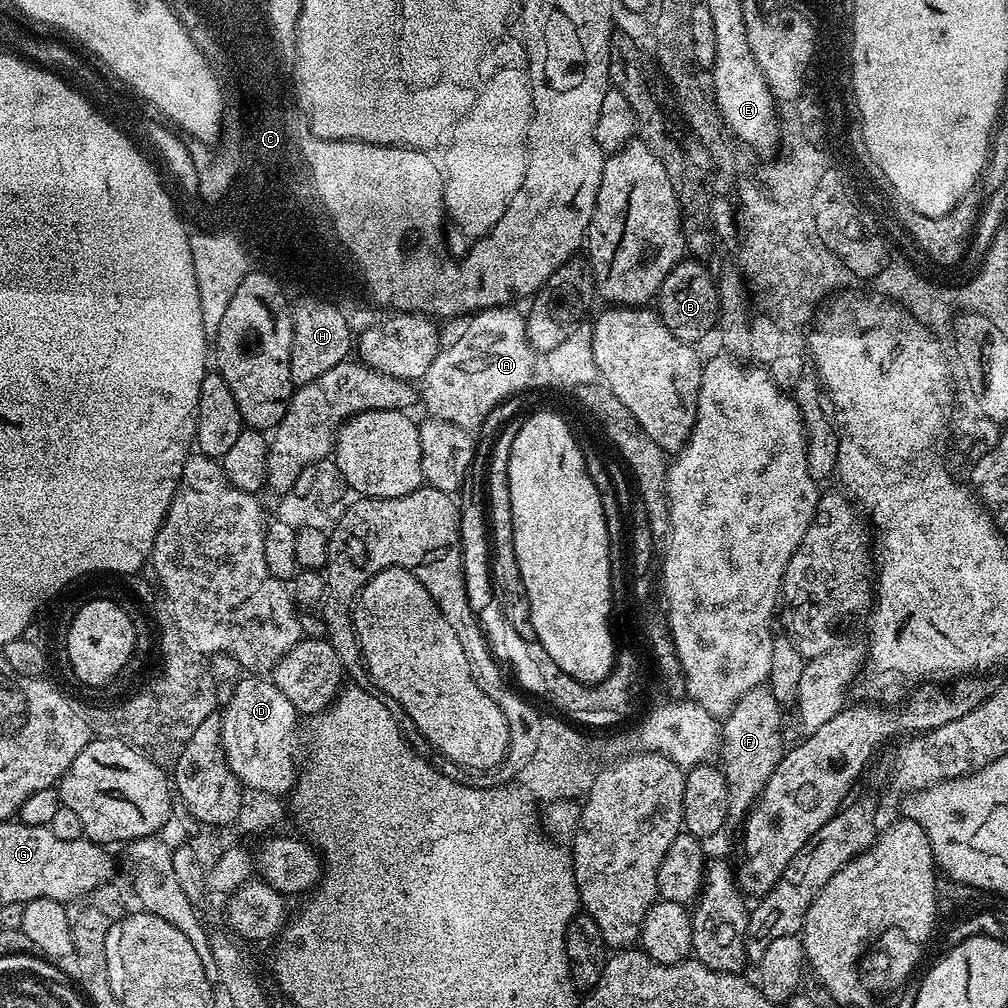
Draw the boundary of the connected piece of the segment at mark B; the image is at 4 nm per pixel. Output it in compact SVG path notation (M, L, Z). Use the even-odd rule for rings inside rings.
M685 258L679 260L666 274L662 286L656 292L654 311L660 315L666 330L674 334L682 342L693 346L699 345L699 340L708 331L717 327L717 316L719 314L719 290L717 288L717 277L713 274L703 259Z

